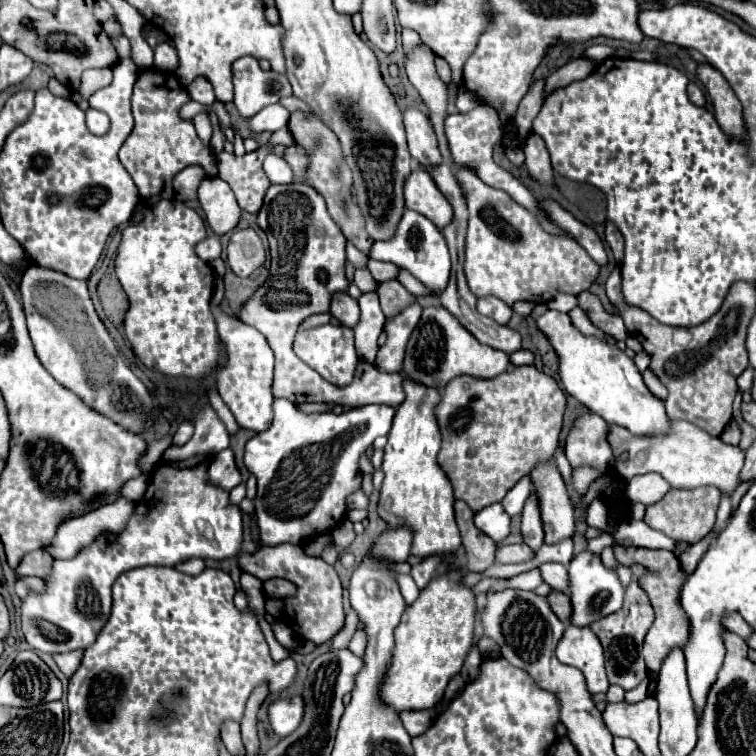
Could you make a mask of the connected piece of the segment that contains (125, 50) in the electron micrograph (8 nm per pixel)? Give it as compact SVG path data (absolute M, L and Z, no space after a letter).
M118 36L118 38L110 38L112 46L116 48L118 58L130 58L130 42L126 36Z

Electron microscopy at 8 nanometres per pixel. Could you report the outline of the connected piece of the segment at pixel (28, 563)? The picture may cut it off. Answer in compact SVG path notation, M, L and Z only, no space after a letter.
M40 548L40 550L30 552L22 558L22 562L16 568L16 574L18 576L40 576L40 578L44 578L52 568L52 560L54 558L44 548Z

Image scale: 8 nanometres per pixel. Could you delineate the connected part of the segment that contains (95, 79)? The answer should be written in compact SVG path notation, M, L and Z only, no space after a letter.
M86 70L82 74L80 86L70 94L70 98L74 102L88 100L96 90L106 88L110 82L112 82L112 70Z

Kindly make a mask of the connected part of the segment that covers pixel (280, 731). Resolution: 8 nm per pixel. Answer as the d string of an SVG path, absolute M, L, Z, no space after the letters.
M300 696L272 700L268 706L270 730L280 738L292 734L292 730L296 730L296 726L300 724L302 712L304 712L304 702Z

